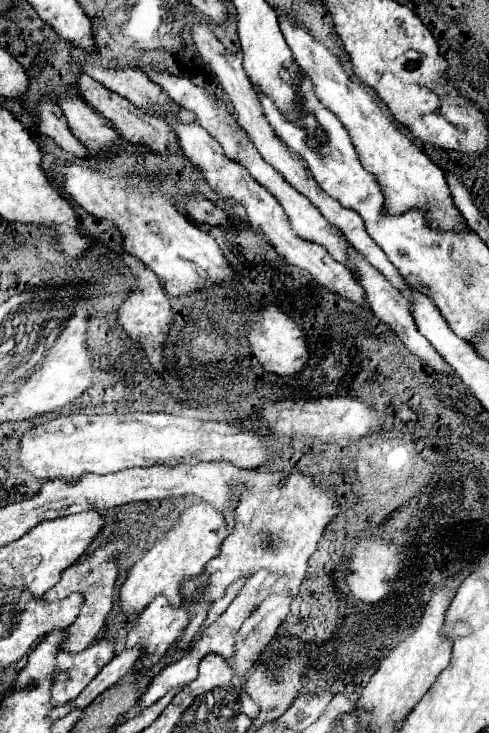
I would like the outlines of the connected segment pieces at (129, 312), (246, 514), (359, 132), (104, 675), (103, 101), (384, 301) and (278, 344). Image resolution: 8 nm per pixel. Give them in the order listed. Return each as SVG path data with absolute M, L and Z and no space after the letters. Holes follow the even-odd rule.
M124 254L124 264L134 272L136 276L136 286L130 294L130 298L120 306L118 314L120 314L120 324L124 326L124 330L134 338L138 340L138 344L146 350L146 356L152 364L152 368L156 372L162 372L164 370L164 364L162 364L162 344L166 340L166 334L168 334L168 328L172 324L172 310L170 310L170 302L168 302L168 296L166 292L162 290L160 286L160 280L156 278L154 272L150 272L140 260L136 260L134 256L128 256Z
M222 464L220 476L224 478L226 488L230 484L236 484L240 496L238 512L234 514L234 530L222 542L218 556L206 564L206 572L210 572L210 584L204 592L206 600L222 596L224 588L232 580L244 574L252 576L258 572L258 568L270 570L268 582L276 582L280 576L288 576L290 596L296 598L308 558L314 554L328 522L340 512L336 492L328 486L322 486L314 476L308 476L304 472L292 472L286 476L280 472L266 472L258 468L246 470L246 480L234 480L234 466ZM262 532L270 532L270 536L280 536L284 540L284 548L280 552L262 548Z
M278 12L278 24L298 66L304 72L310 72L318 100L322 100L322 104L326 104L326 108L330 108L338 120L342 120L354 140L354 148L358 148L362 166L378 176L378 184L382 184L382 192L386 192L386 208L390 208L390 212L406 212L414 206L422 208L422 204L428 202L434 204L434 224L438 224L438 228L458 228L450 216L458 216L458 220L464 218L450 200L444 172L422 152L422 148L418 148L404 132L398 130L392 120L382 114L368 88L360 82L354 82L338 56L334 56L320 40L316 40L296 16Z
M138 646L134 648L124 648L120 654L116 654L94 678L92 682L80 692L80 696L74 700L74 706L88 706L98 694L102 694L104 690L108 690L112 684L116 684L140 658L140 650Z
M78 74L78 80L76 80L76 86L78 86L78 92L80 96L86 100L86 104L90 104L90 108L94 108L94 112L102 114L110 126L122 134L122 138L126 138L128 142L134 142L134 144L148 144L154 152L158 154L170 154L170 152L176 152L178 146L174 144L174 136L170 136L170 128L166 128L166 122L162 122L160 118L156 116L150 116L150 114L144 114L142 110L138 110L130 100L126 100L124 96L108 90L106 86L102 86L100 82L92 80L88 74Z
M348 250L348 258L352 260L354 268L358 270L356 274L358 274L360 286L364 288L364 300L366 300L366 304L370 306L370 310L374 312L374 316L376 316L380 322L384 322L390 330L394 330L394 332L400 336L400 340L406 344L406 348L408 348L412 354L416 354L418 358L422 358L426 364L430 364L430 368L434 368L436 372L454 374L452 368L446 366L446 362L444 362L444 360L438 356L438 352L432 348L432 344L418 332L418 328L416 328L416 324L414 324L414 318L410 316L410 308L406 308L406 304L402 304L402 296L398 296L398 290L396 290L374 266L370 266L370 262L368 262L360 252Z
M274 304L264 306L260 310L260 314L256 314L248 338L250 338L254 356L262 362L262 366L268 372L274 372L280 376L296 376L296 374L300 374L302 366L308 360L308 346L306 346L304 330L298 324L294 324L294 320L290 316L286 316Z

